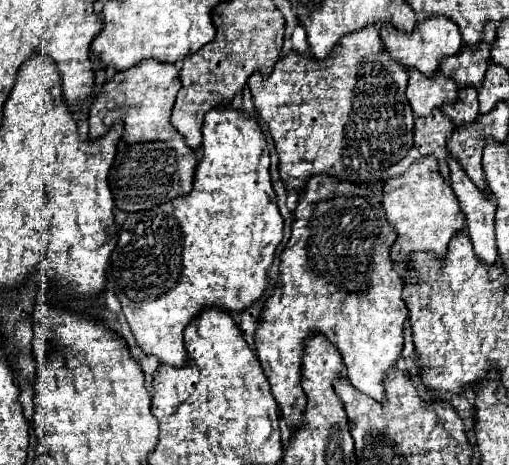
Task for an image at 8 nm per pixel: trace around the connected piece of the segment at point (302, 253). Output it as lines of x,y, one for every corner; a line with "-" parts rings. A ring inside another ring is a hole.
311,177
297,203
291,239
281,253
277,289
273,297
267,299
261,325
255,333
259,363
269,379
271,395
279,405
281,417
291,431
297,431
305,421
307,397
301,389
301,363
305,341
311,337
311,333
321,333
337,347
345,361
347,379
357,391
369,395
377,403
385,401
385,377
401,357
403,323
409,317
409,309
403,301
403,281
393,269
393,261
389,257
395,243
395,231
391,231
391,227
385,223
387,219
381,207
383,185
385,183
357,187
355,183
331,177

